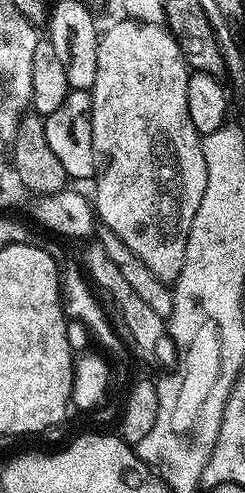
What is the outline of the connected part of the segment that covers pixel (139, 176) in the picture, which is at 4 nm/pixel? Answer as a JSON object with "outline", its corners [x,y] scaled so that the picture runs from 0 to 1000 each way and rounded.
{"outline":[[[502,39],[478,51],[433,57],[408,69],[400,87],[400,160],[384,160],[376,191],[376,280],[396,312],[441,325],[441,337],[404,345],[388,361],[392,400],[384,398],[384,430],[404,454],[514,493],[514,501],[559,519],[629,558],[673,574],[714,572],[718,560],[743,550],[743,533],[759,517],[759,493],[776,477],[776,452],[792,452],[792,436],[808,436],[808,412],[824,412],[824,396],[841,387],[841,323],[824,323],[816,280],[824,272],[800,264],[792,249],[776,249],[776,225],[759,225],[759,168],[776,154],[763,122],[739,91],[702,77],[669,51],[616,51],[592,43]]]}

